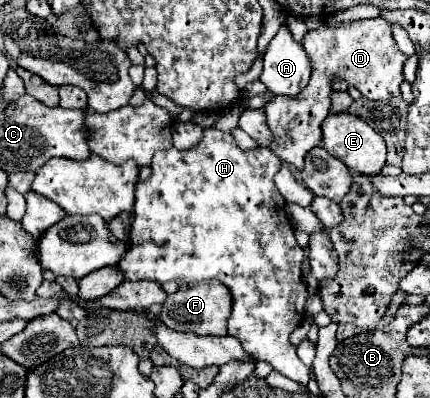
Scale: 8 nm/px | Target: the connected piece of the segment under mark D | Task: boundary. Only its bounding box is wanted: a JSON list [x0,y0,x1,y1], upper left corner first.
[263,17,407,169]

